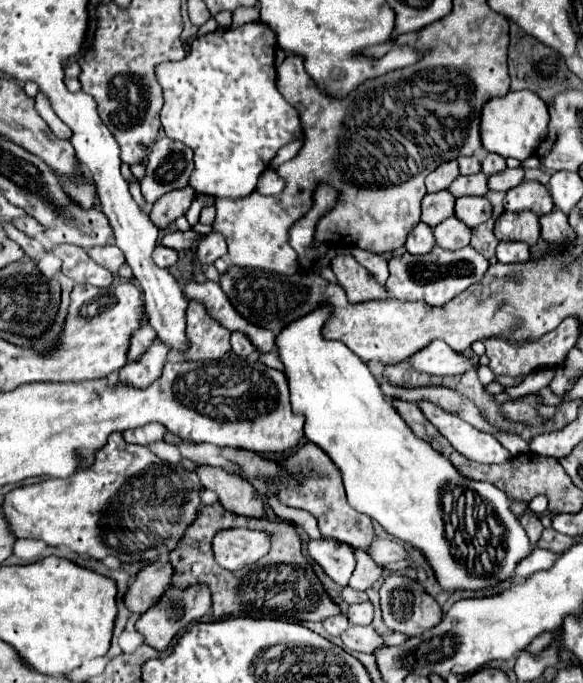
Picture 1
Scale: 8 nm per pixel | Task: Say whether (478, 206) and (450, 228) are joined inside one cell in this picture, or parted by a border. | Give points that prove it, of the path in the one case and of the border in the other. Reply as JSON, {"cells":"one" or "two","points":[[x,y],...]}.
{"cells":"two","points":[[454,216],[457,217],[457,219],[460,219],[463,223],[465,223],[465,225],[467,225],[467,227],[470,227],[472,230]]}

